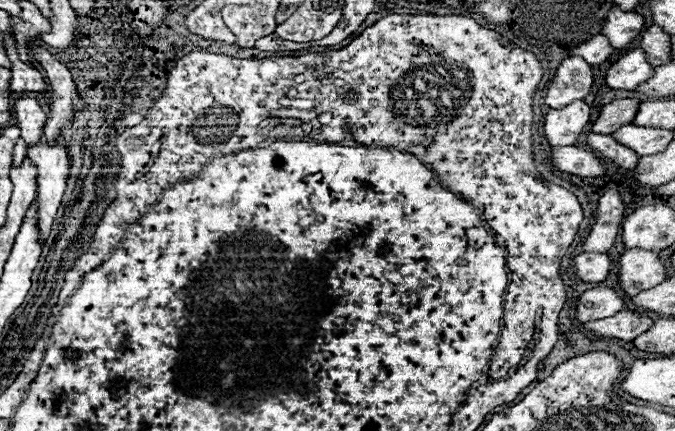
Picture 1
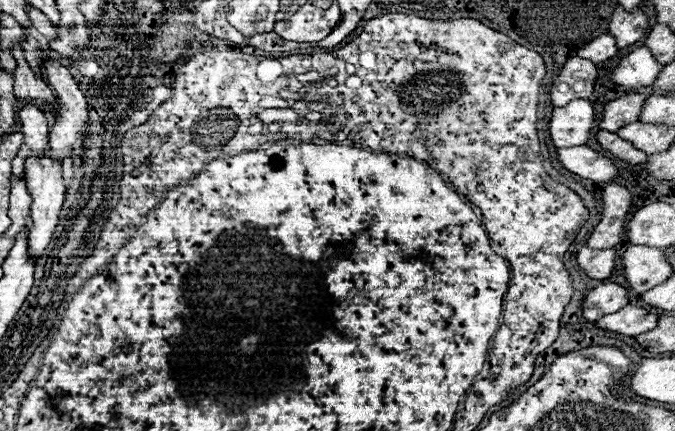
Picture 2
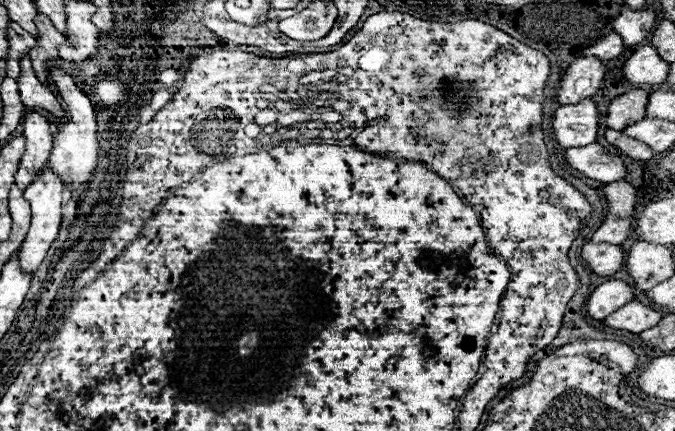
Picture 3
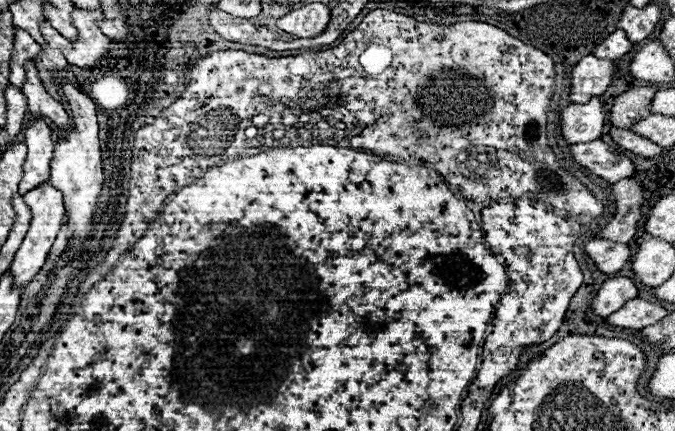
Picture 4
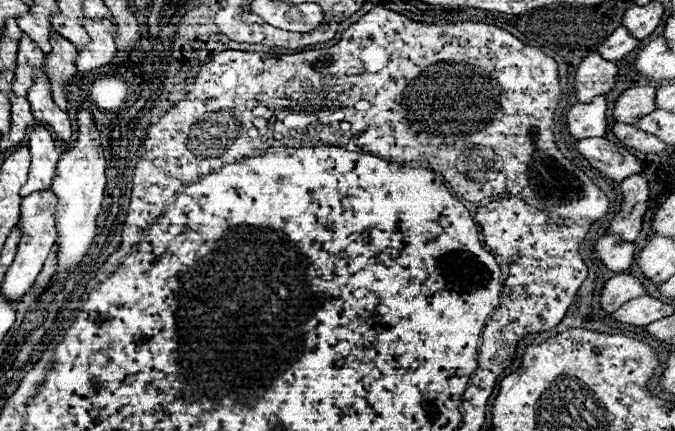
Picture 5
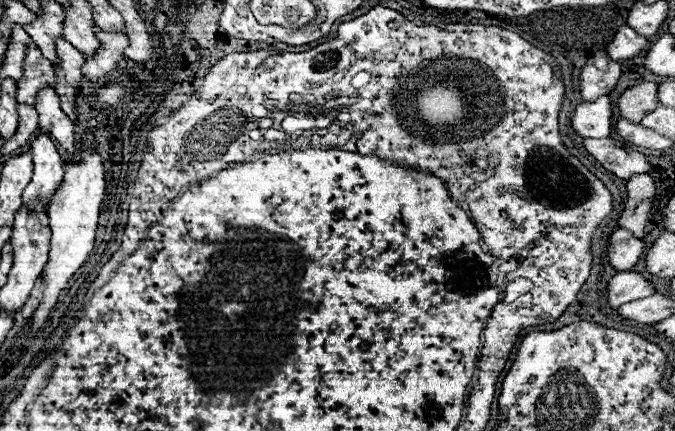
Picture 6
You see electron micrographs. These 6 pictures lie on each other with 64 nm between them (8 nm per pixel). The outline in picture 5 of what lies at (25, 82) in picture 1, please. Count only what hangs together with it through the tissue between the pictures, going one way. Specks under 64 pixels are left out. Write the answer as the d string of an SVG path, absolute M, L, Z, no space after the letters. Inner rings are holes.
M40 70L34 72L34 86L28 90L28 102L32 106L36 122L40 126L52 128L54 134L62 142L70 142L72 140L72 122L70 122L68 114L62 112L54 104L52 92L50 92L50 82Z

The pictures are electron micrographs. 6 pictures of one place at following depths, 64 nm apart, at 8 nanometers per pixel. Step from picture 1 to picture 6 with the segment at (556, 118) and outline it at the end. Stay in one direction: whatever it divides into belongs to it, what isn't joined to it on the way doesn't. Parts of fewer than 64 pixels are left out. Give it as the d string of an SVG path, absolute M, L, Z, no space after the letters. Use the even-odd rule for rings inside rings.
M608 96L596 102L582 102L572 118L574 130L582 138L608 138L612 128L612 102Z

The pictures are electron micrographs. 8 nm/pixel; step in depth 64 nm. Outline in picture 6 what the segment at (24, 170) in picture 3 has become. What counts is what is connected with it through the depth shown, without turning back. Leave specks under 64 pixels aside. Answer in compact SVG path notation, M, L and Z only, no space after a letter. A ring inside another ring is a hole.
M38 134L32 140L32 156L34 156L34 176L28 184L28 188L22 194L24 206L32 204L34 200L44 202L44 206L52 204L52 198L58 190L58 186L64 180L64 162L58 154L54 142L48 138L48 134Z

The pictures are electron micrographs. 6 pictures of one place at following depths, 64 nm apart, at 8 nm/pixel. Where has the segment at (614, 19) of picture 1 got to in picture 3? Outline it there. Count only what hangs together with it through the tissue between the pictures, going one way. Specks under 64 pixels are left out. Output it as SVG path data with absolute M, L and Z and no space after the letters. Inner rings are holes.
M624 6L614 24L614 32L618 32L622 36L626 46L634 46L648 38L654 24L656 24L654 10L632 10L632 8Z

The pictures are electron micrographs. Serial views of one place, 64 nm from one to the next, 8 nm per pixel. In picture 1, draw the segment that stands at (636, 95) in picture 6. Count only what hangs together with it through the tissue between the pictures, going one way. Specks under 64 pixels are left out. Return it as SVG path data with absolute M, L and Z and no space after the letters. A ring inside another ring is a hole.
M620 98L610 104L606 104L598 116L598 120L592 126L592 132L596 134L614 134L620 126L632 122L638 114L640 100L638 98Z

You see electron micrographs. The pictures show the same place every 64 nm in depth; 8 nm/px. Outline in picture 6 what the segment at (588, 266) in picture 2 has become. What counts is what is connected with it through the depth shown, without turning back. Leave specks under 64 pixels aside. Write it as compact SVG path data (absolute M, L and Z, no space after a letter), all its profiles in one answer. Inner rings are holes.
M618 228L610 236L608 260L610 260L612 268L618 272L620 270L632 270L636 266L636 262L640 260L644 248L646 248L646 244L642 238L632 236L630 230Z

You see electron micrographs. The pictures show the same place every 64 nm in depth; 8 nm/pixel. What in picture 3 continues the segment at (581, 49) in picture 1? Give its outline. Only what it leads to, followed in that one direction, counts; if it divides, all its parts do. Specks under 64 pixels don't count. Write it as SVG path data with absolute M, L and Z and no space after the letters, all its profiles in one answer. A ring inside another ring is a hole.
M612 32L608 36L604 36L602 40L598 40L594 46L590 46L588 50L582 52L582 56L596 56L600 60L610 60L610 58L618 58L622 52L624 52L624 42L622 38Z

